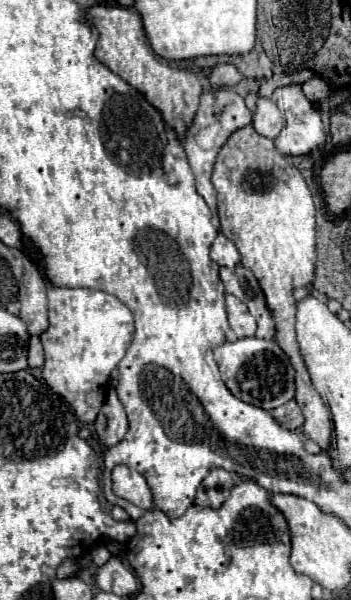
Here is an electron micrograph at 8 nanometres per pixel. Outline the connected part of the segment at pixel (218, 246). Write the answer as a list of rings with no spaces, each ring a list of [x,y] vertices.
[[[224,234],[216,236],[216,240],[210,248],[210,258],[218,266],[226,266],[226,268],[236,268],[240,264],[240,254],[238,254],[236,246]]]

